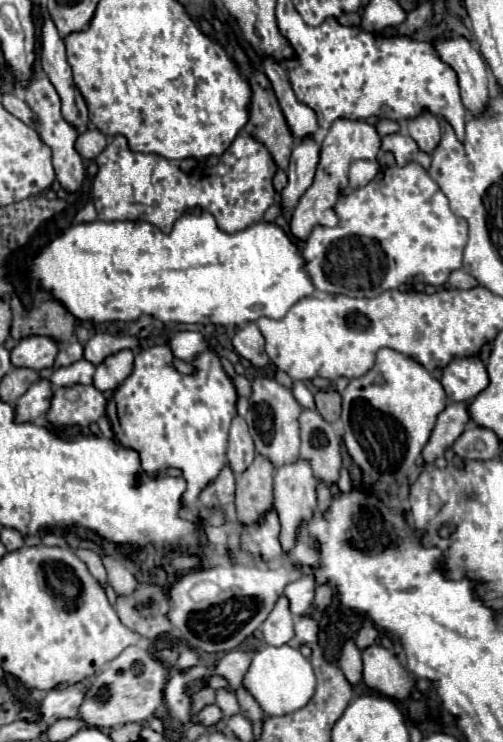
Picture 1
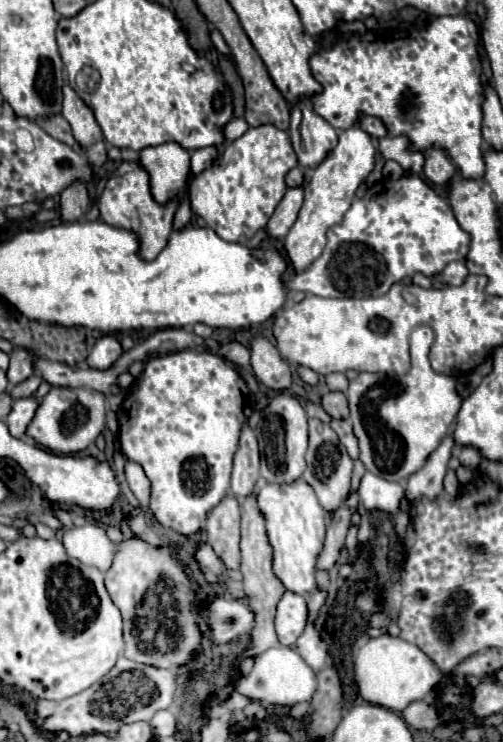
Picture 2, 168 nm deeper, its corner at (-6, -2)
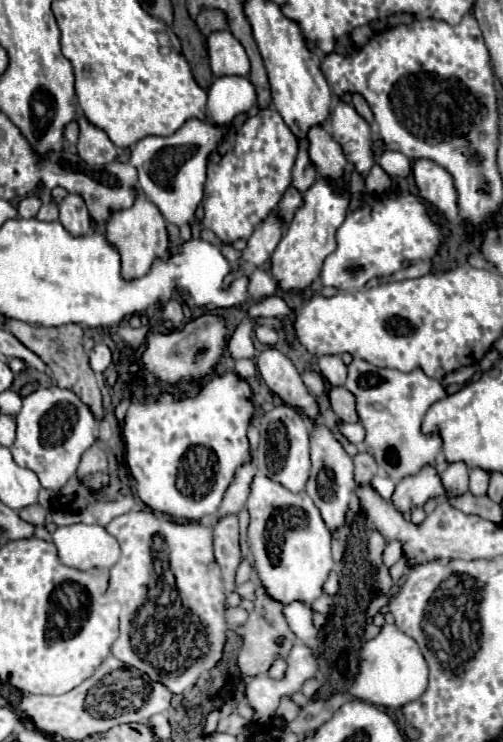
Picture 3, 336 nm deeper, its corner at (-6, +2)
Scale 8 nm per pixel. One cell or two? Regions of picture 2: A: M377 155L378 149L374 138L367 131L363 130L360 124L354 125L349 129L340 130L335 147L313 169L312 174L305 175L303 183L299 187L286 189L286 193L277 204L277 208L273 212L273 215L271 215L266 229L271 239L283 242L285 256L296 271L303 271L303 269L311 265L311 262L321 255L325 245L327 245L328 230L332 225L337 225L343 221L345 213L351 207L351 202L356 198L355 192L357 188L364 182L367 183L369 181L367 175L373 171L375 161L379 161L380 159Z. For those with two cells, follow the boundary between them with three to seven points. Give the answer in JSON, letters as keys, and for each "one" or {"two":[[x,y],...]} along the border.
{"A":{"two":[[309,175],[304,187],[302,204],[283,241]]}}

